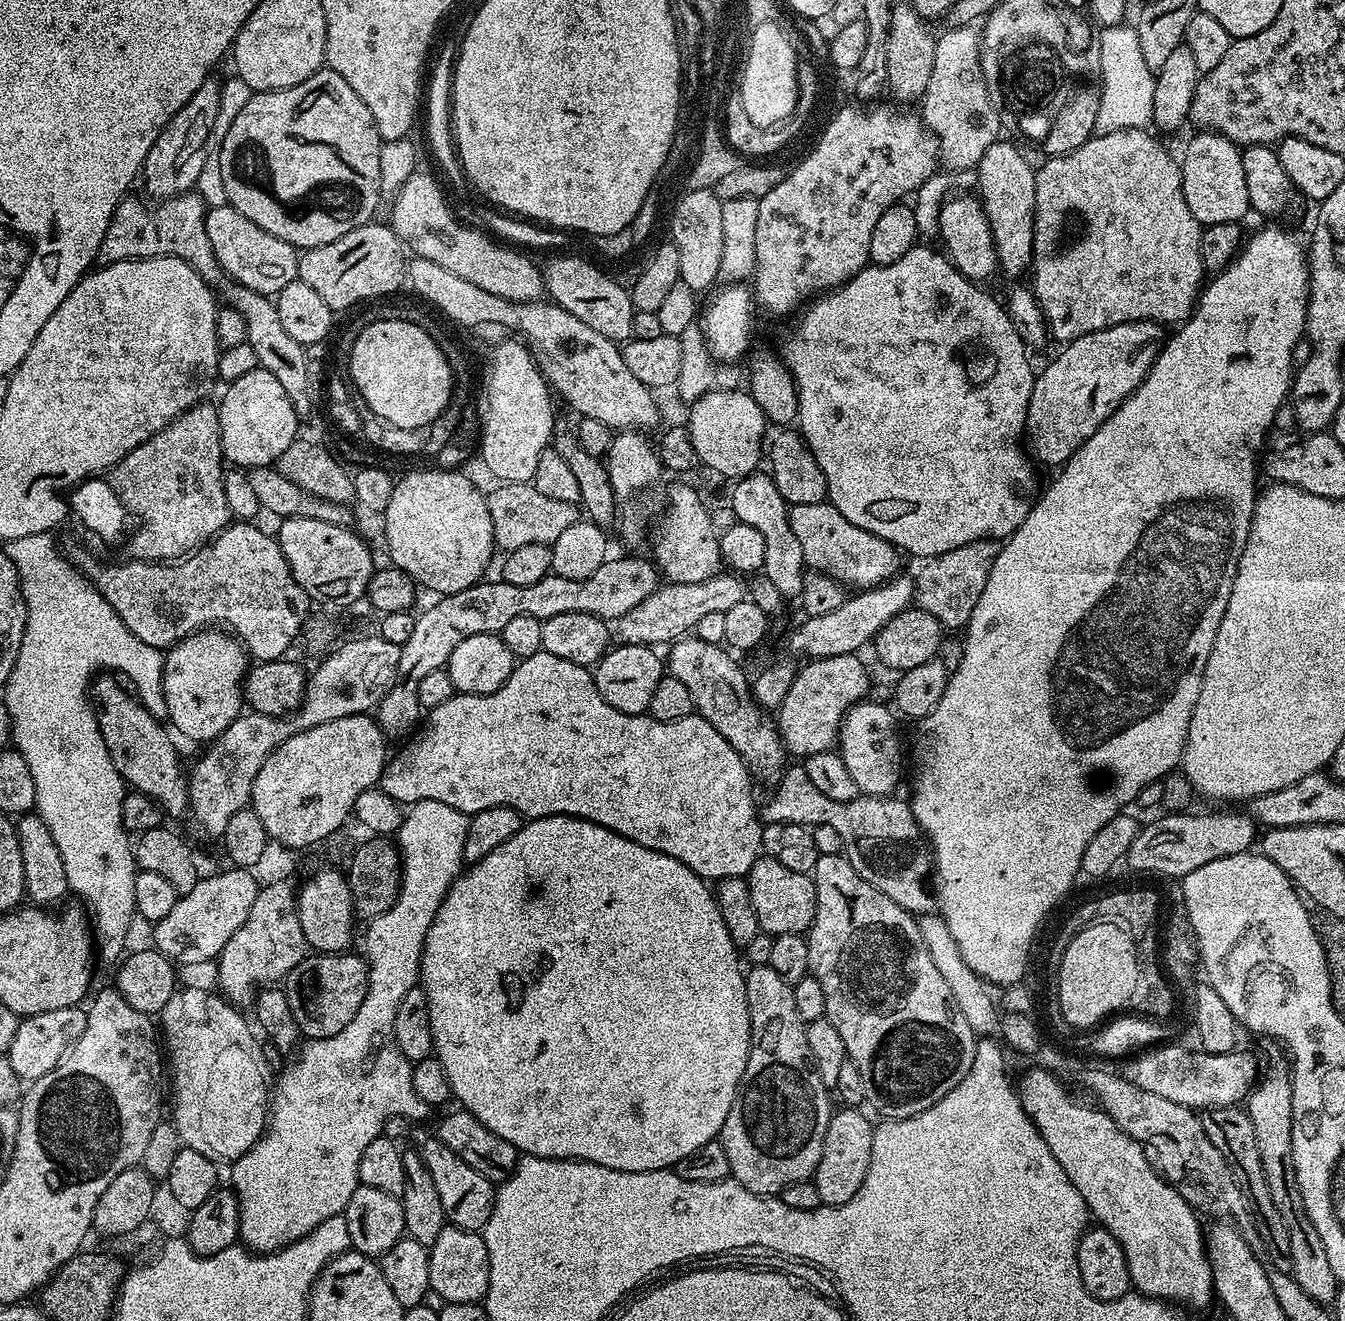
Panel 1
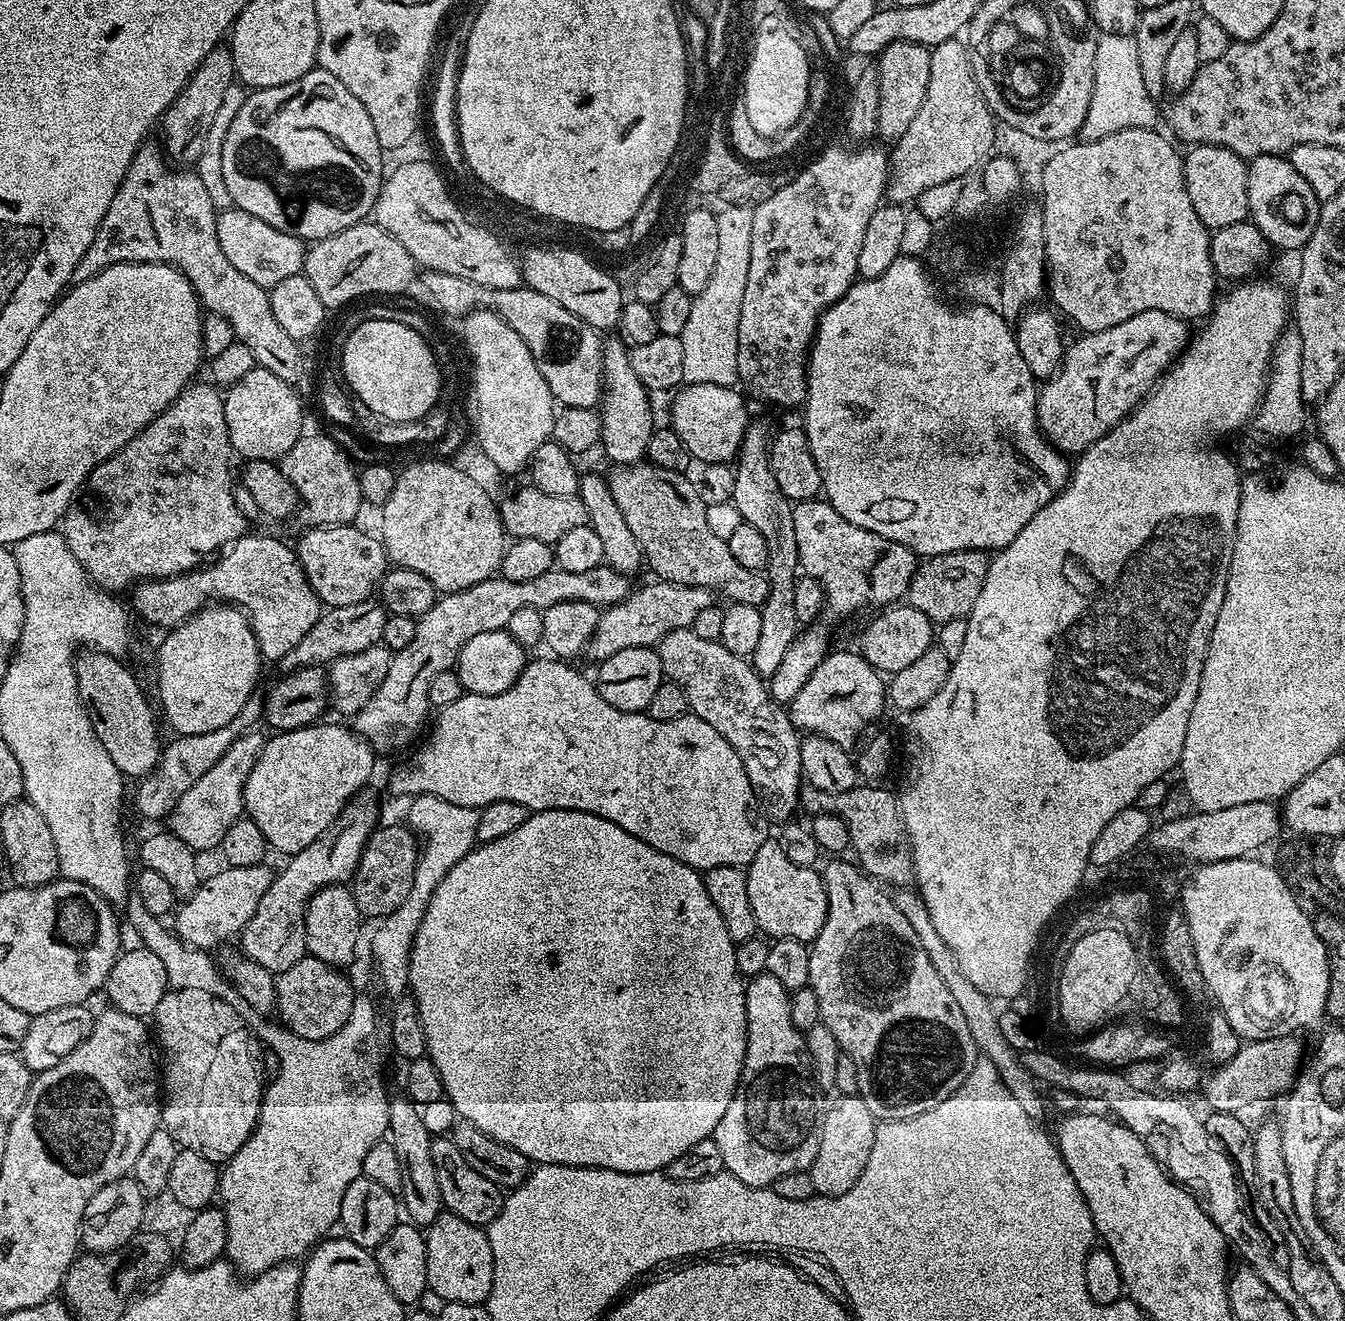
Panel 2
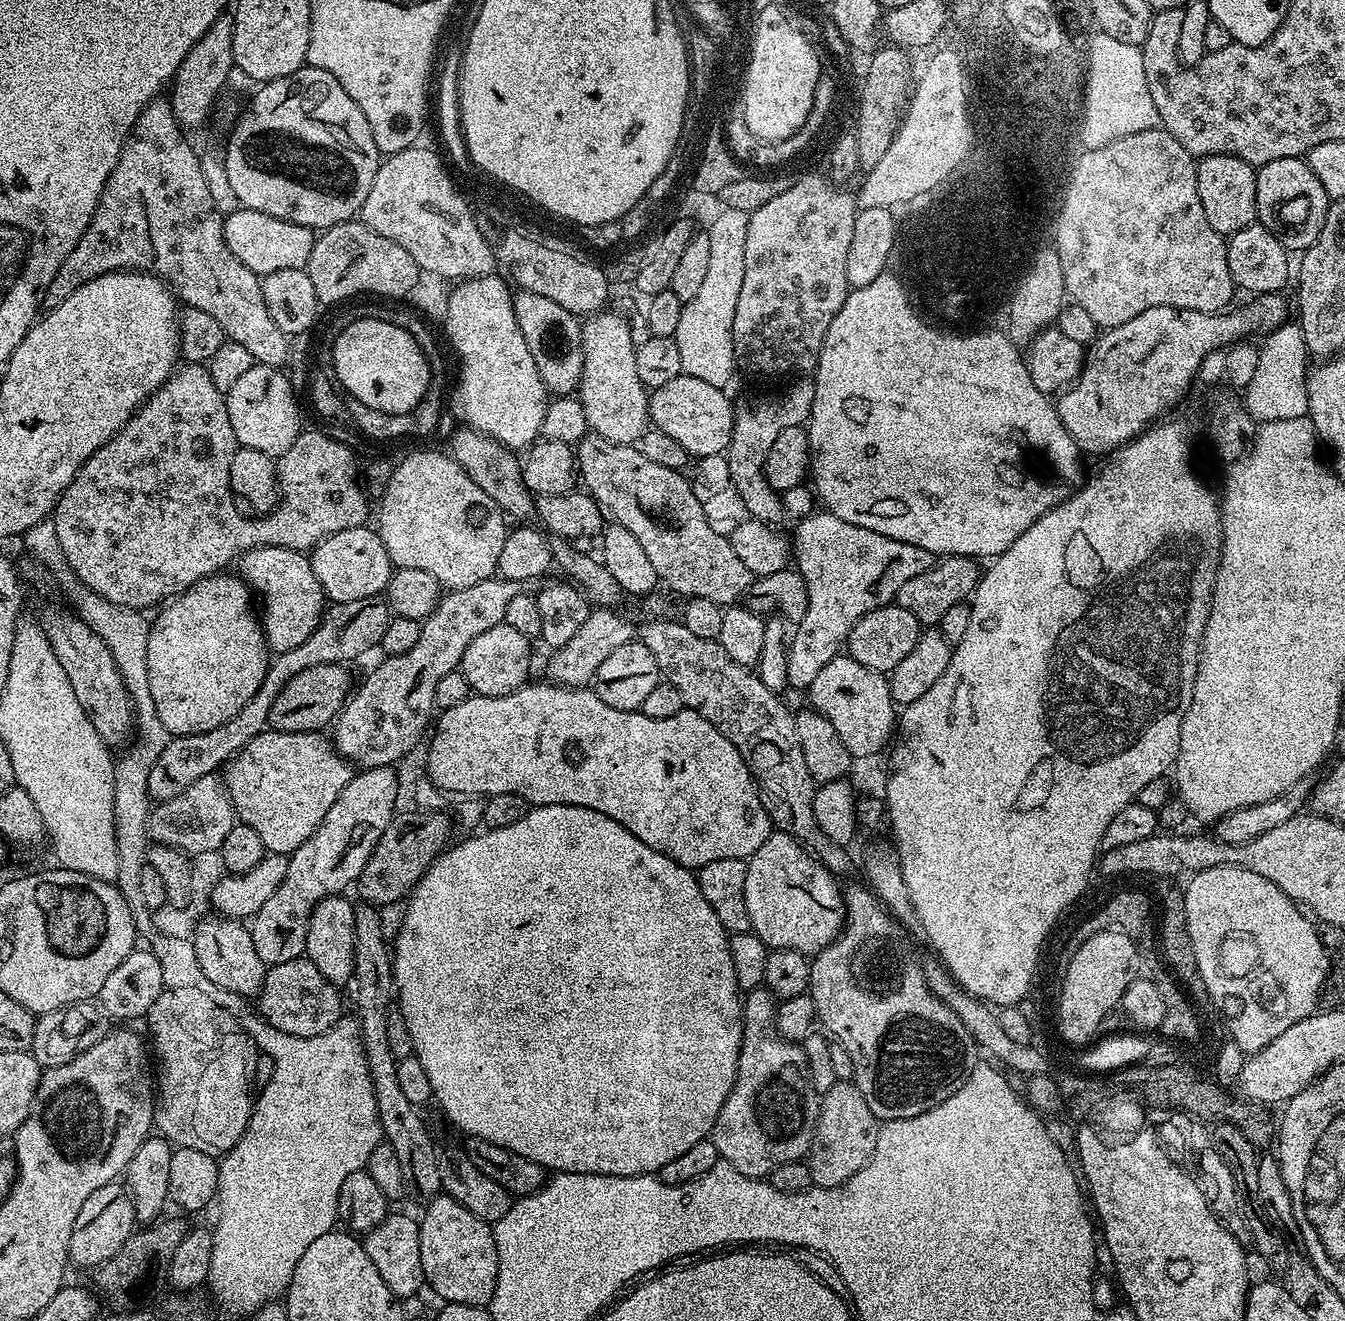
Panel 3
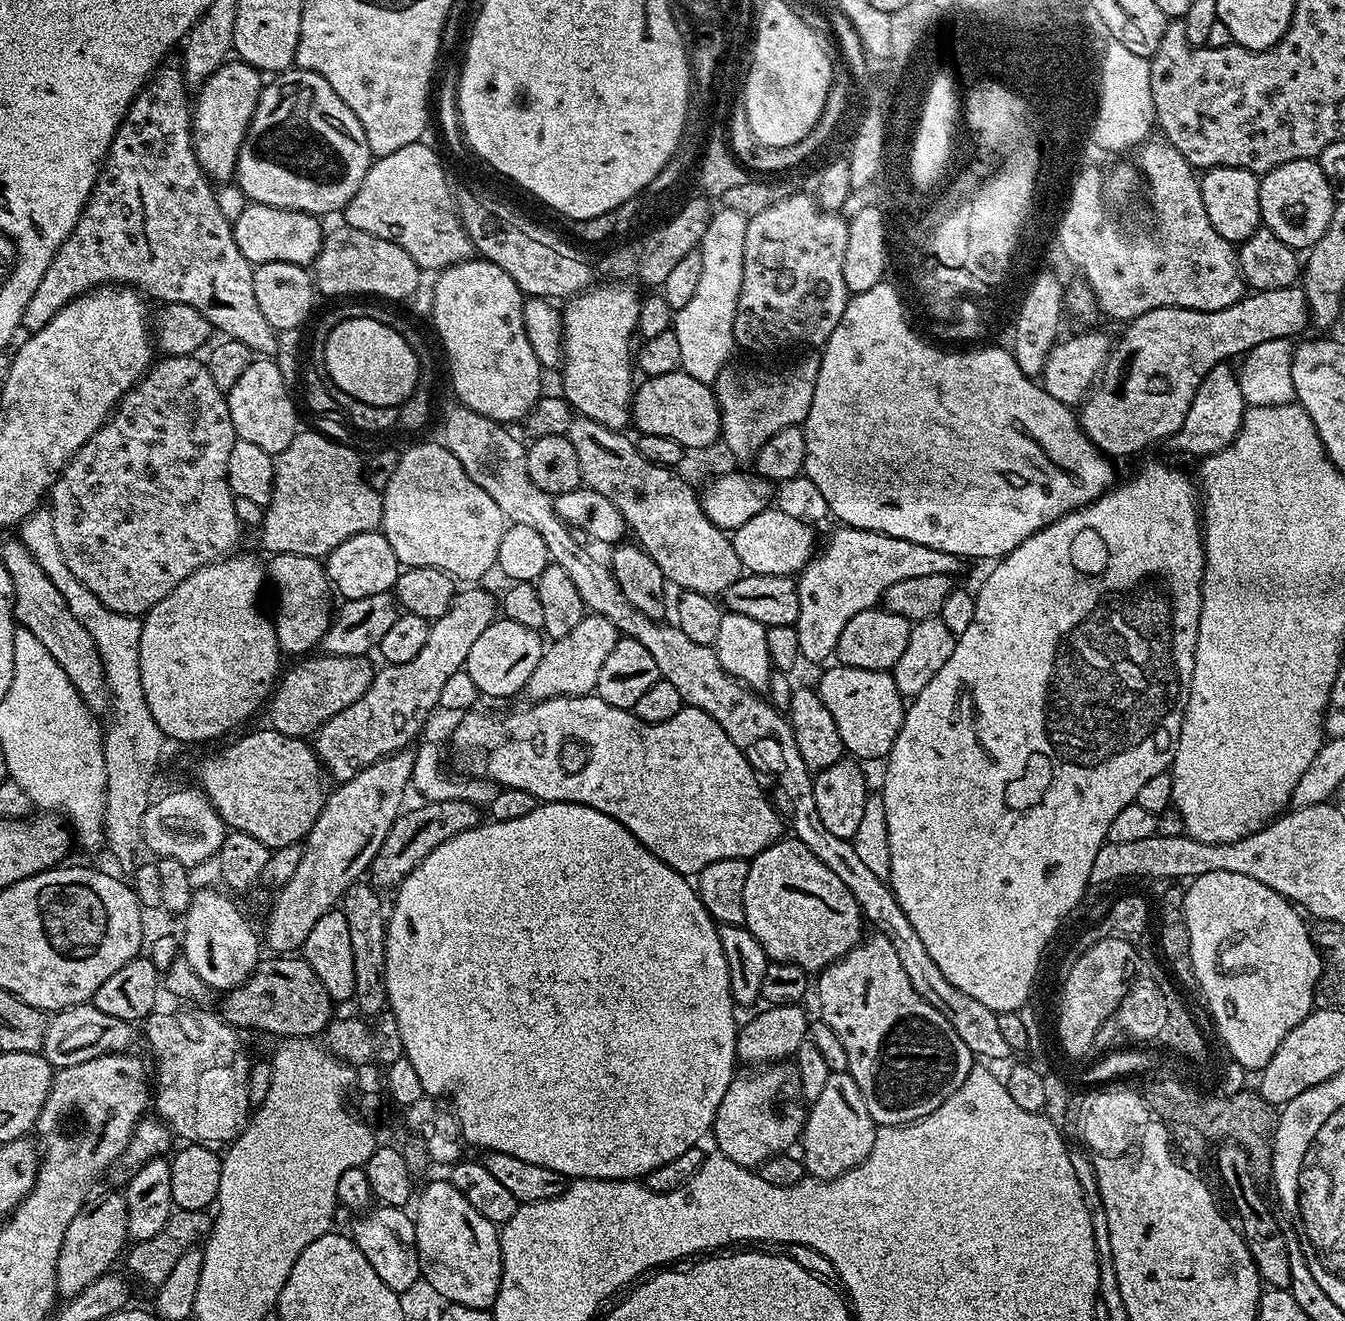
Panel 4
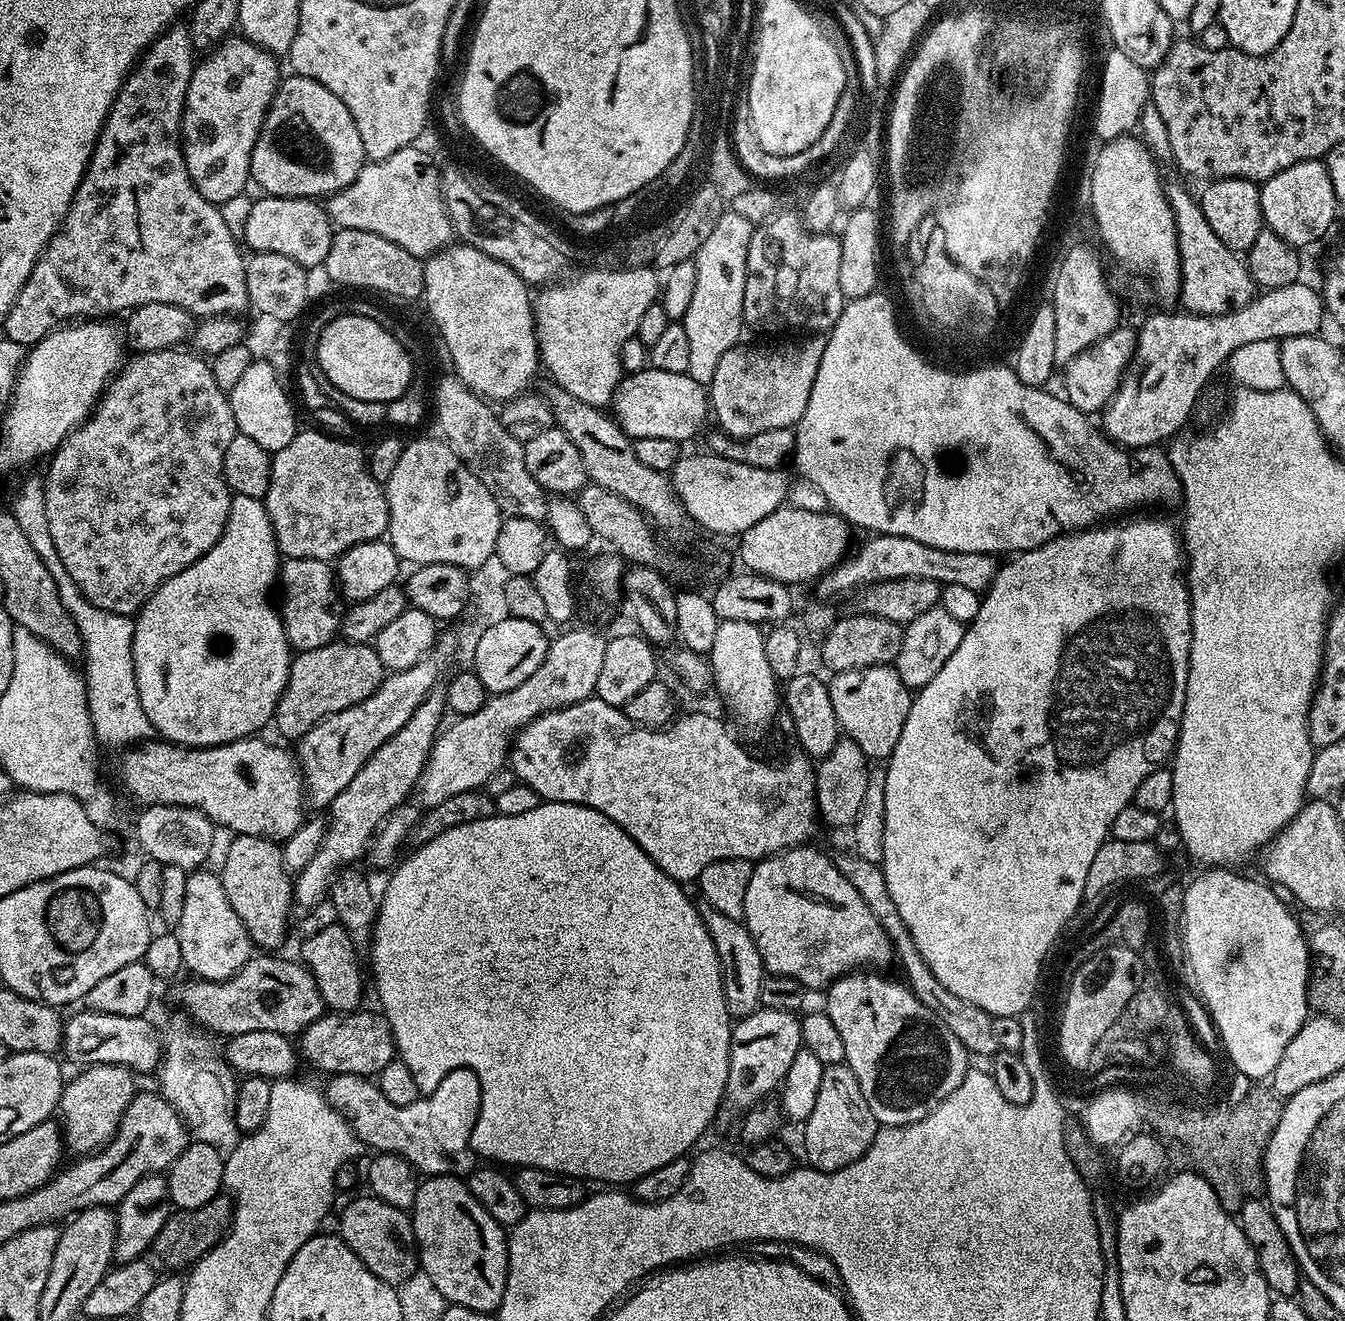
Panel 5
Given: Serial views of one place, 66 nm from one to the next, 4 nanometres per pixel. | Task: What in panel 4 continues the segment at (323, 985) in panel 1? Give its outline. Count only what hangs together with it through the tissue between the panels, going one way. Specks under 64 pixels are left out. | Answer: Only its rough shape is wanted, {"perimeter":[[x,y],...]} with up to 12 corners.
{"perimeter":[[299,955],[261,959],[223,993],[224,1019],[319,1037],[334,1002]]}

